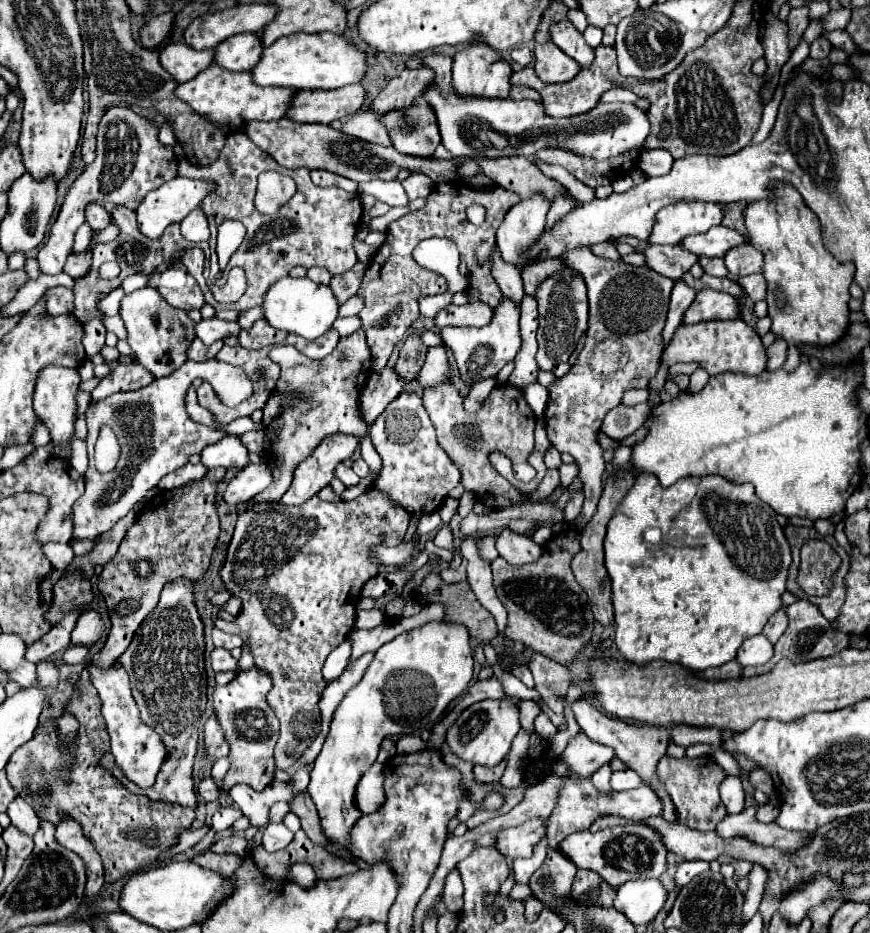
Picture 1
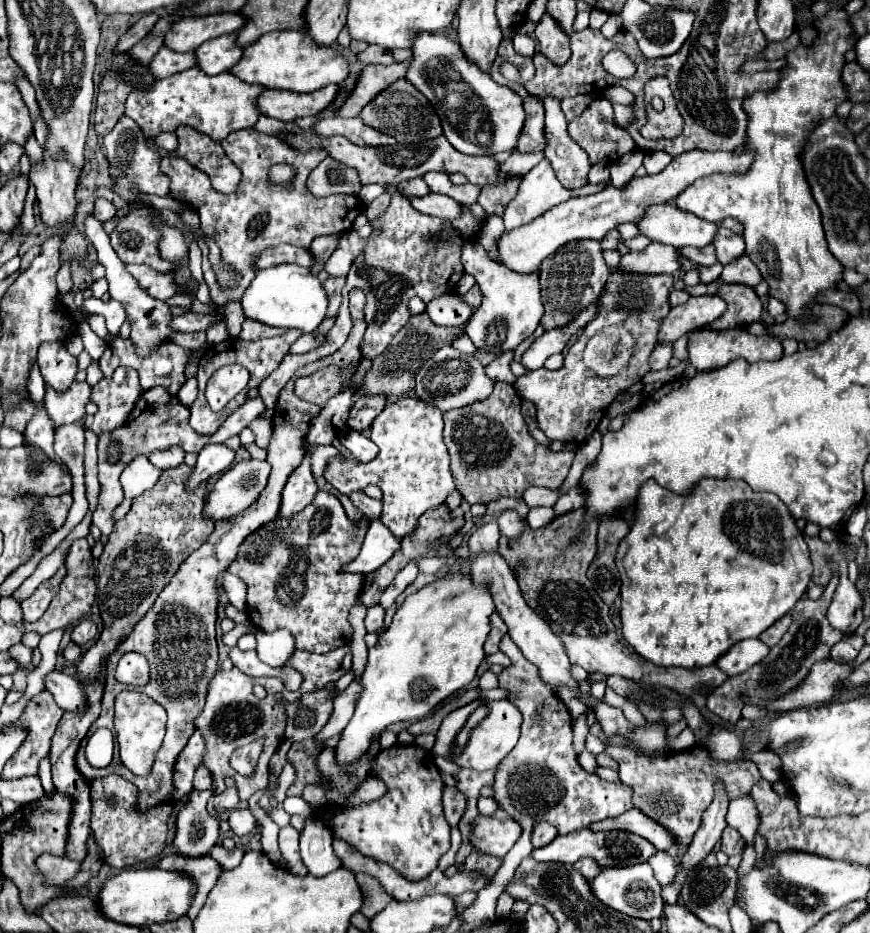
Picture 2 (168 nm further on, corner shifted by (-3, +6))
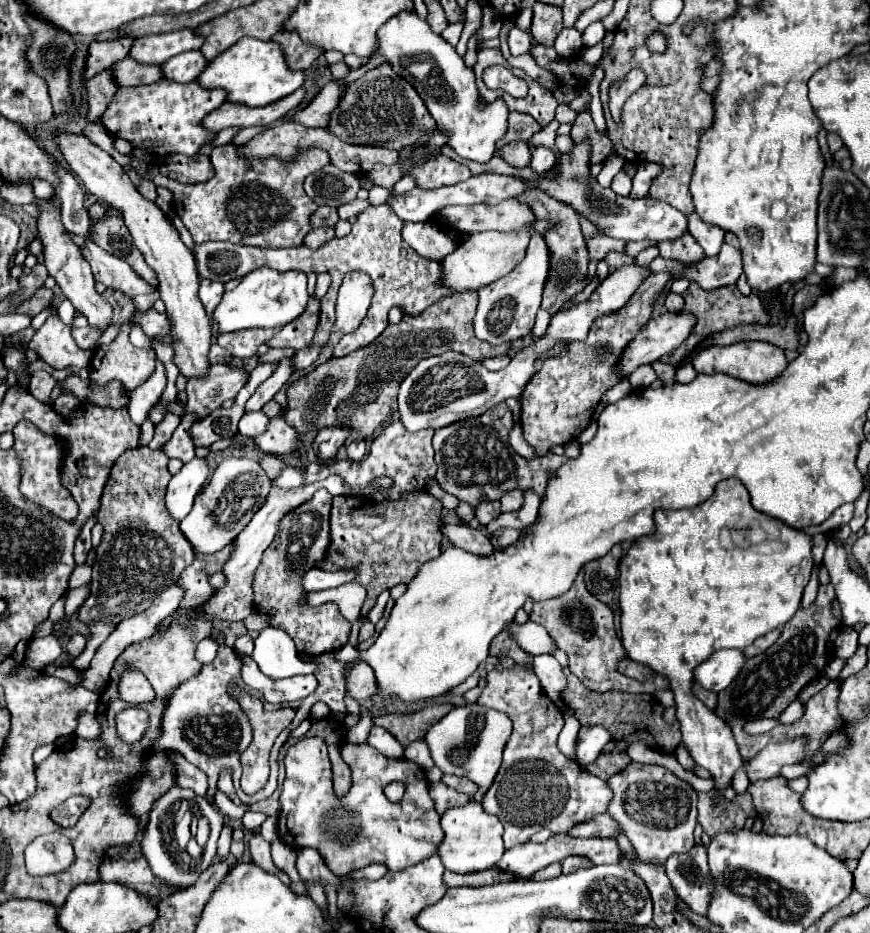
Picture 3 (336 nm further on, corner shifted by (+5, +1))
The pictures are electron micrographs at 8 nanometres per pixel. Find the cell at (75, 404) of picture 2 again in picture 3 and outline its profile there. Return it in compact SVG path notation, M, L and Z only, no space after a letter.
M36 370L36 372L32 374L32 396L34 396L36 400L46 402L54 386L56 386L56 380L54 380L54 376L52 376L50 372L46 372L46 370Z

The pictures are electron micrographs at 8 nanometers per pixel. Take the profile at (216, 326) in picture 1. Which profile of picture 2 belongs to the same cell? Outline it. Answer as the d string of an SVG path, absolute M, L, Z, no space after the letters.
M184 313L184 315L180 315L180 317L176 317L176 319L172 319L172 327L176 329L176 331L190 331L190 333L194 333L194 331L208 331L214 323L218 323L218 321L222 321L220 317L214 317L214 315L202 315L202 313Z

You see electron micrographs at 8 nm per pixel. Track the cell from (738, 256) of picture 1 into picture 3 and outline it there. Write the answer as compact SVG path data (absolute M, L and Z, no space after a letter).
M692 212L688 216L688 224L690 224L690 234L704 248L704 254L706 256L716 256L720 252L722 242L724 242L724 230L718 228L718 226L702 222L696 212Z

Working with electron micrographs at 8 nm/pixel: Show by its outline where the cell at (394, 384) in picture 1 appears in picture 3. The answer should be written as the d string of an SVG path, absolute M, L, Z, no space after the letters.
M324 428L318 432L318 436L314 438L314 452L316 458L322 462L330 462L334 460L338 448L344 444L344 440L350 436L352 432L346 428Z

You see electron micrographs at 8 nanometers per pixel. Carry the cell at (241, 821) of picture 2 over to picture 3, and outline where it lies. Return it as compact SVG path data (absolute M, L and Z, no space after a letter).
M224 826L220 840L218 840L218 858L224 860L230 854L230 842L232 842L232 830L228 826Z

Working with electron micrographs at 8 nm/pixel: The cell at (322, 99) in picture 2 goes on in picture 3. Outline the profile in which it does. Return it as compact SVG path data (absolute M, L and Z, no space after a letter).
M298 88L298 92L292 92L290 96L284 96L282 100L276 100L274 104L266 104L262 108L246 108L242 104L224 102L214 112L210 112L202 120L202 124L210 132L220 132L222 128L230 128L230 126L236 126L236 128L268 126L268 124L288 116L288 112L296 110L298 104L302 102L302 98L304 98L304 90Z

